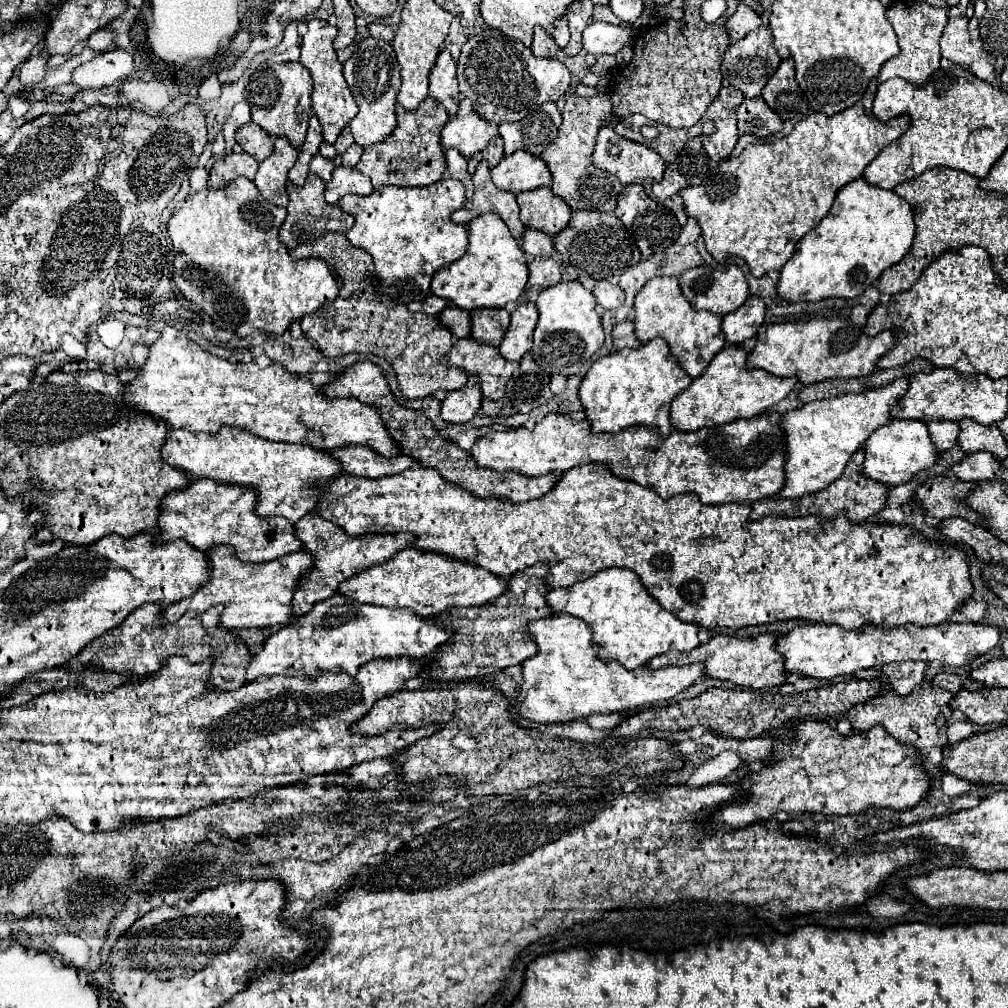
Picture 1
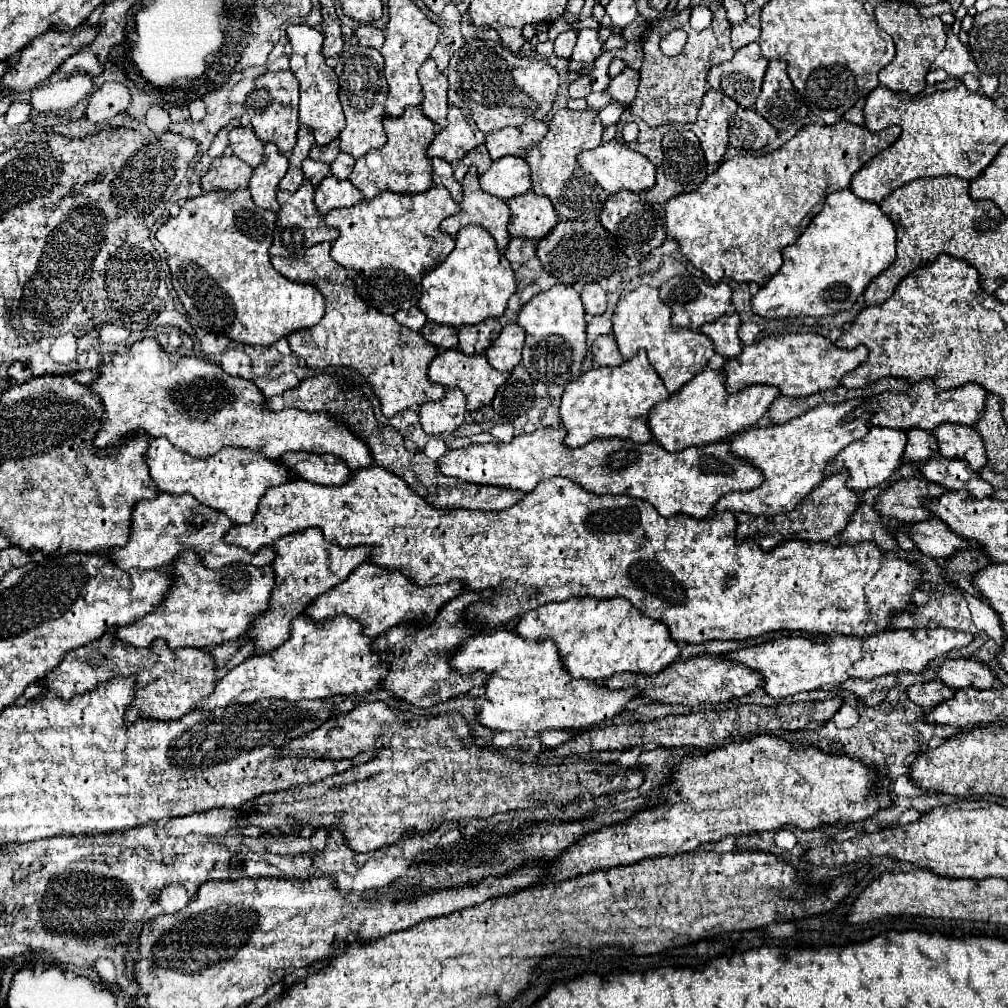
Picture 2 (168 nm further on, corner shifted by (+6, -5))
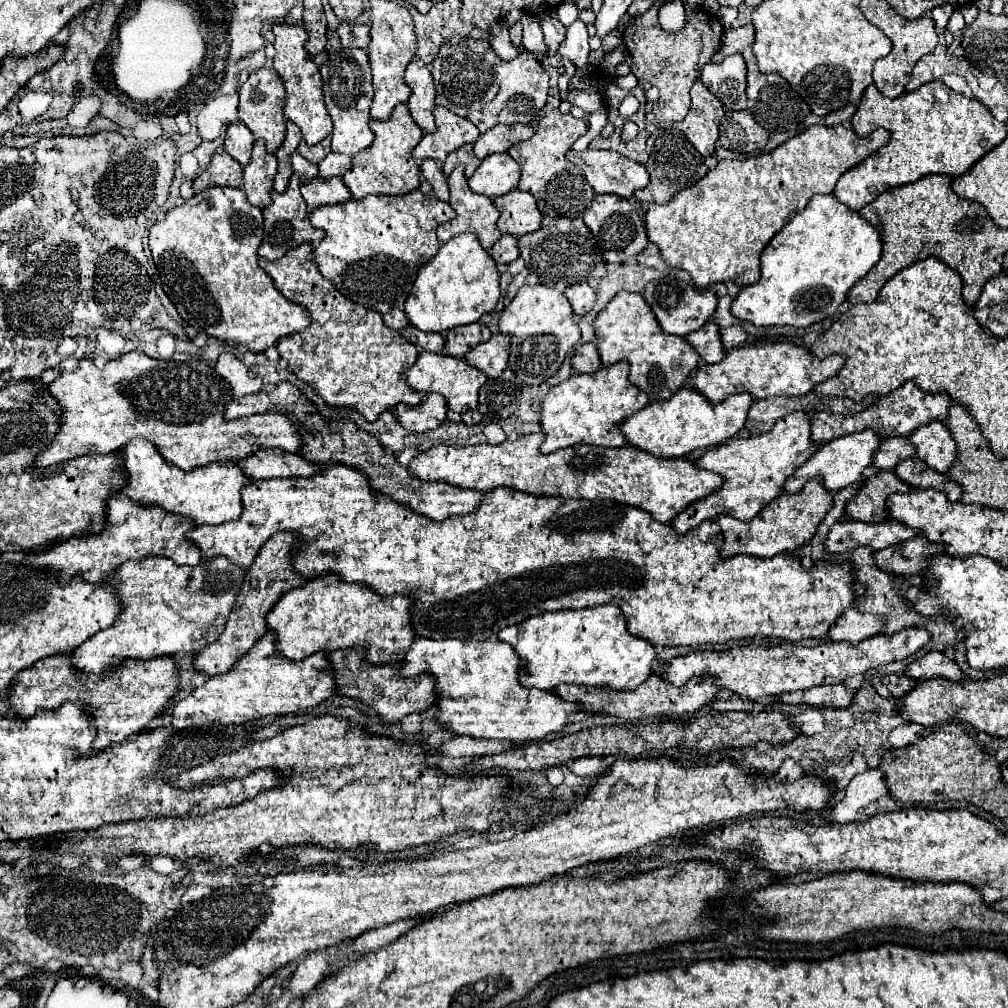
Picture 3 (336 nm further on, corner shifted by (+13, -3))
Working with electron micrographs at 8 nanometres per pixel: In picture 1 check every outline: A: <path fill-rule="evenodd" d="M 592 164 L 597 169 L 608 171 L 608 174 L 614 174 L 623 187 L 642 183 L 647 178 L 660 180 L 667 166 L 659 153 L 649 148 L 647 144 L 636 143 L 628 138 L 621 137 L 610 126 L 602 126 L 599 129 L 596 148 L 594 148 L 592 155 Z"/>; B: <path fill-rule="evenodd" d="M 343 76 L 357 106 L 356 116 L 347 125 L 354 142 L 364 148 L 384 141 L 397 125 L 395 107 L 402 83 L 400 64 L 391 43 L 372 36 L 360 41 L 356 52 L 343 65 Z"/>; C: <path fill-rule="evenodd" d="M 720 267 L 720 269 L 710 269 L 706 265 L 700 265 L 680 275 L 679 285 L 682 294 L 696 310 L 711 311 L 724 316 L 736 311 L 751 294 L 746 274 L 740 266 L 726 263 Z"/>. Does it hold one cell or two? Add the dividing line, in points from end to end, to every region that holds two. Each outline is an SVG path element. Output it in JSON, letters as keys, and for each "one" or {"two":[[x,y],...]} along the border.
{"A":"one","B":"one","C":"one"}

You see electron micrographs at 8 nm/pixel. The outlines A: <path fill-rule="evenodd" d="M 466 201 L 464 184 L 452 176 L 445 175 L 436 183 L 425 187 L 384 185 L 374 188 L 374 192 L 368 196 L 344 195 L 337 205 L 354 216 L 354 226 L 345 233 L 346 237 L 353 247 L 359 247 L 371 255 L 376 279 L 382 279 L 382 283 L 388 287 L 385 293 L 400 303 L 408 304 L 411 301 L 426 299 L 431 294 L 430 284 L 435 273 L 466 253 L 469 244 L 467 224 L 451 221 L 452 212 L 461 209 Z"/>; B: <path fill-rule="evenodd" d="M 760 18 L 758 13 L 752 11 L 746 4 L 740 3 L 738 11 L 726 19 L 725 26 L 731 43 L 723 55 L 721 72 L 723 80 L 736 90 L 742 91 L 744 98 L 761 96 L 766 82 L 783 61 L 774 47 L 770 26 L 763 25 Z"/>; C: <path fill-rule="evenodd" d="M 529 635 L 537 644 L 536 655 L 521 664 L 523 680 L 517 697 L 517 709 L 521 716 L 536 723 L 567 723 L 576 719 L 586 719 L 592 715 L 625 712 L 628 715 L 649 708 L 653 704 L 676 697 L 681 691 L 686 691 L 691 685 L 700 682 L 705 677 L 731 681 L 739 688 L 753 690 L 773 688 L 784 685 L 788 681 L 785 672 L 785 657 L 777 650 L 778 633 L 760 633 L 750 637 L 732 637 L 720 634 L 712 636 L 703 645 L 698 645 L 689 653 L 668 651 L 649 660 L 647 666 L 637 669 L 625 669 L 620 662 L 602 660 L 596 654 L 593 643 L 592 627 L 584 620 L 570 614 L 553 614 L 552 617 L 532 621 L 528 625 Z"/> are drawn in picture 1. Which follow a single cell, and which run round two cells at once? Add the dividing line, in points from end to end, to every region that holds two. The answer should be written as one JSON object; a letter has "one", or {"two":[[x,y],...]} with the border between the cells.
{"A":"one","B":{"two":[[762,25],[754,30],[750,30],[738,40],[731,42]]},"C":{"two":[[647,666],[658,668],[665,665],[682,665],[699,661],[704,666],[705,673]]}}

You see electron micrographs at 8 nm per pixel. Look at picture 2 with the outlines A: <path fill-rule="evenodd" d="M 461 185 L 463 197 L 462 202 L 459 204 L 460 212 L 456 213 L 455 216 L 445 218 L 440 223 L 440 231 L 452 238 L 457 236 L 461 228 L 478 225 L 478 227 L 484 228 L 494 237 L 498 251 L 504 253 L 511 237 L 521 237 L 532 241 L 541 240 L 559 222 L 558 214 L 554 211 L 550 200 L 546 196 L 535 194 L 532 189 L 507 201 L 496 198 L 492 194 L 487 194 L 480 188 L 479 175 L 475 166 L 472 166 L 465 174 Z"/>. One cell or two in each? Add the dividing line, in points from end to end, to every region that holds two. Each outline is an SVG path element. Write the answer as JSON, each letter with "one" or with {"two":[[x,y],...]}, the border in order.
{"A":{"two":[[506,201],[505,204],[510,210],[506,229],[510,237]]}}

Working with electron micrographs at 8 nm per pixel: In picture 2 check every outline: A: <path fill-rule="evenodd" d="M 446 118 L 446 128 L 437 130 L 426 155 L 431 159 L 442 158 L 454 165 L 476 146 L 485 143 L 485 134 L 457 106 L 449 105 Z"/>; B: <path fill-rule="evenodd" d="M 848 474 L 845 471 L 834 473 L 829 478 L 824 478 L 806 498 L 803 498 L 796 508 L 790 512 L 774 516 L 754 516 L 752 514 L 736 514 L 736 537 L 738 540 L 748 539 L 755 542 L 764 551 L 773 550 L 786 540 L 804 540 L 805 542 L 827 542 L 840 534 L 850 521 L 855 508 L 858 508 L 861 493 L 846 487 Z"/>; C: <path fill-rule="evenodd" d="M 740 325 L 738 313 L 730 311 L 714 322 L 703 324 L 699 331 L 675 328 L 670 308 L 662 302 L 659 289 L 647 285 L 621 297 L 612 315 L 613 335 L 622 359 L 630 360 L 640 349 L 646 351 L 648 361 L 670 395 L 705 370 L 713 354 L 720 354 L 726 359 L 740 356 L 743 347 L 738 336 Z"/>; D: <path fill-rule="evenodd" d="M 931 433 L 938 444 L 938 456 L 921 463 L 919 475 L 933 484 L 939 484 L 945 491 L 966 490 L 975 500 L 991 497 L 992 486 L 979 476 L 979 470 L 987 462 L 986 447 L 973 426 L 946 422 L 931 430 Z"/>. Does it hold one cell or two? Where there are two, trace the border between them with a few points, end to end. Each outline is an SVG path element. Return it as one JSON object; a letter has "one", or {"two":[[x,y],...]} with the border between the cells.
{"A":"one","B":"one","C":{"two":[[699,330],[709,339],[715,352]]},"D":{"two":[[938,456],[961,459],[978,473]]}}

